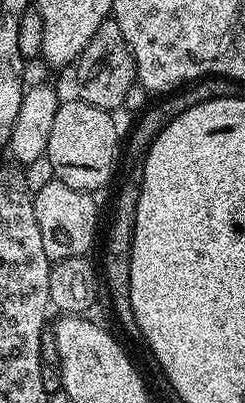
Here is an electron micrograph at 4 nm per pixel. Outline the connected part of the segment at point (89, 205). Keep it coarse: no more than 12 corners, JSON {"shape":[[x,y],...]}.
{"shape":[[54,179],[33,193],[52,262],[87,255],[98,232],[89,192]]}

